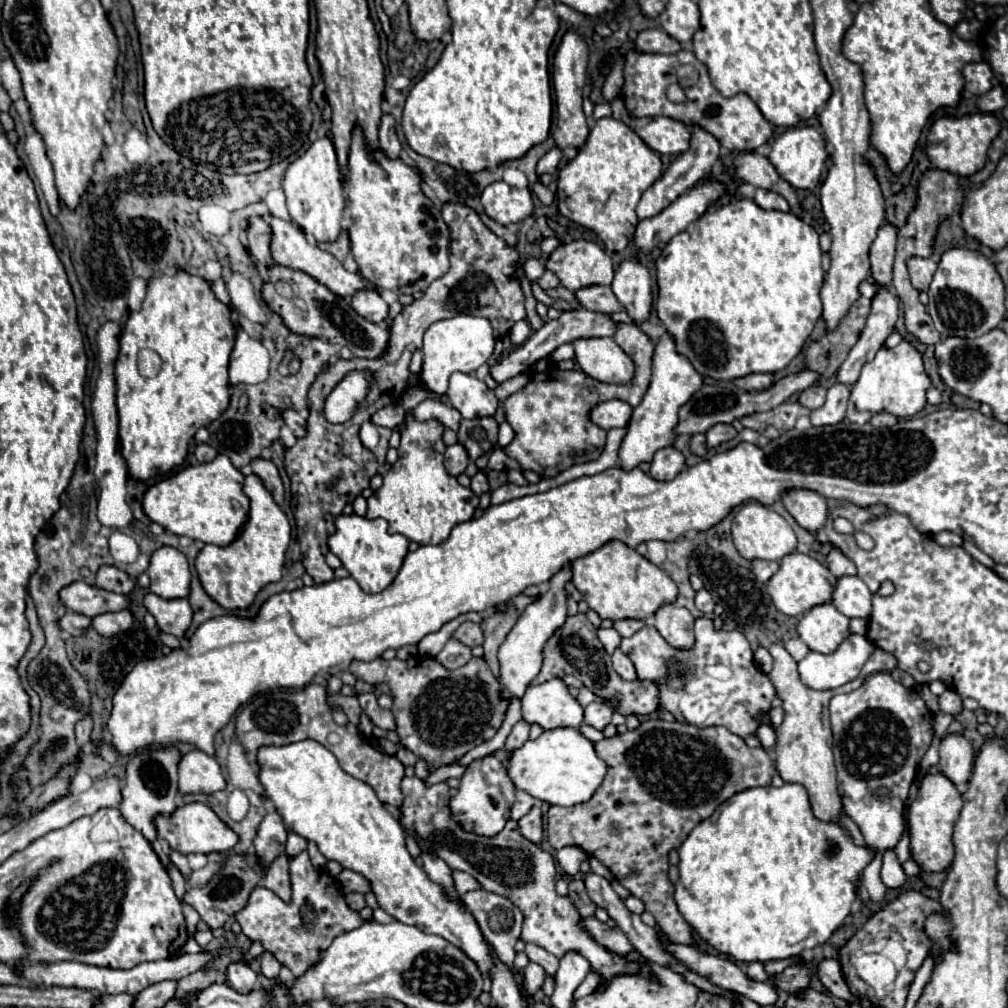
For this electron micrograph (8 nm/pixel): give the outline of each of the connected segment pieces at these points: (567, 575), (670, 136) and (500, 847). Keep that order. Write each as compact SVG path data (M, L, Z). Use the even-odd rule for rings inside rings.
M566 564L560 572L556 572L550 582L548 582L548 590L544 590L518 618L518 622L514 624L514 628L510 630L510 634L506 636L504 644L498 650L498 662L500 662L500 696L502 700L520 700L526 692L526 688L532 684L532 680L538 676L540 668L542 668L542 650L544 644L552 638L552 634L564 626L566 618L568 618L568 608L566 608L566 584L572 580L572 568L570 564Z
M618 96L612 100L612 116L624 120L640 138L660 154L684 154L690 148L690 128L672 118L630 118L624 106L624 100Z
M412 776L404 778L402 790L402 826L418 840L424 852L436 852L452 870L468 872L478 880L478 884L486 892L506 896L512 904L516 904L524 914L524 928L520 936L524 942L532 942L548 950L556 958L562 958L566 952L582 954L590 962L592 972L600 976L596 990L606 988L616 976L642 974L646 962L628 960L622 954L614 954L590 936L590 932L582 926L582 916L578 914L578 908L574 906L572 898L560 896L556 892L554 858L548 852L544 852L538 844L526 840L520 834L518 824L514 820L510 820L496 838L480 838L476 834L460 830L460 826L452 822L448 814L450 788L446 782L430 786L424 780Z

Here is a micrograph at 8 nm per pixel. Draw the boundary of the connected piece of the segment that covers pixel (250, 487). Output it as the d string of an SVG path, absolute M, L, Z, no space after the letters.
M254 474L246 476L244 492L250 498L250 516L240 536L232 544L222 548L206 544L196 558L196 570L202 588L216 604L220 604L226 610L248 610L266 584L278 582L282 578L286 550L290 544L288 518L282 512L282 508L276 506L272 494L264 490L260 478L256 478Z

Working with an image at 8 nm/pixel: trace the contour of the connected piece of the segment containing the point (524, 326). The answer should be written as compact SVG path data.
M524 320L524 322L516 322L516 326L512 326L512 330L510 330L512 344L514 344L514 346L524 344L524 342L528 340L528 334L530 334L530 326L528 326L528 322L526 322L526 320Z

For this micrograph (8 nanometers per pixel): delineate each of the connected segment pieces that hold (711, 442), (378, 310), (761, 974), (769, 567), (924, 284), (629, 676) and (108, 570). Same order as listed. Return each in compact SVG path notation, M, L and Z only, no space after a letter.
M712 426L712 430L706 432L706 444L708 448L716 448L722 442L728 442L736 436L736 430L732 426Z
M366 290L352 298L352 308L370 322L382 322L388 316L388 304L380 298L380 294L372 294Z
M750 962L750 964L748 964L748 968L746 968L746 974L748 974L748 978L758 980L758 982L768 980L768 974L766 974L766 970L764 970L764 964L762 964L762 962Z
M754 560L752 570L756 574L756 580L768 582L780 568L780 562L768 562L768 560Z
M910 258L908 260L908 272L912 278L912 286L920 292L926 292L932 278L934 278L936 268L938 268L938 264L932 258Z
M616 650L616 652L612 654L612 662L614 662L614 670L616 670L624 680L636 680L636 668L634 668L632 660L630 660L624 652Z
M102 566L96 574L96 586L108 592L116 592L116 594L130 594L136 582L124 570L116 566Z

